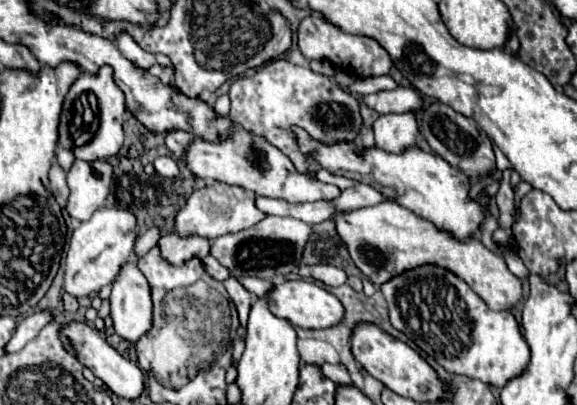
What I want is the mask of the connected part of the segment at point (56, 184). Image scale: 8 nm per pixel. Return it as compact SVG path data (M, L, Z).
M54 158L52 168L50 168L50 172L48 172L48 180L50 180L52 196L54 196L56 202L64 208L64 206L66 206L66 200L68 200L68 186L66 186L66 174L64 174L62 168L58 166L56 158Z

